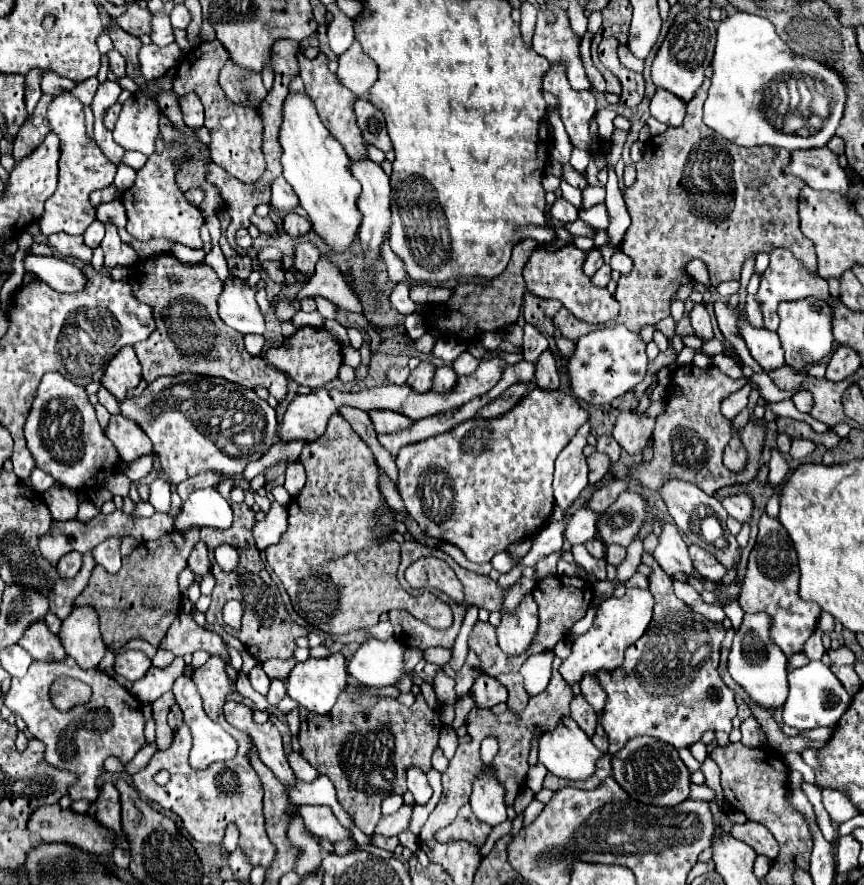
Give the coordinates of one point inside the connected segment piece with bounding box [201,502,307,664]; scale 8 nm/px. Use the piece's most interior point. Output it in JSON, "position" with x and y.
{"position":[267,630]}

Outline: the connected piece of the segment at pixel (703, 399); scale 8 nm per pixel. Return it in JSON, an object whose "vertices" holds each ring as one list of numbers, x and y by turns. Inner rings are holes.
{"vertices":[[691,364,673,370,669,394,665,396,665,412,655,418,655,430,653,430,655,458,647,464,637,466,631,464,627,478,641,482,641,486,645,486,651,492,659,492,659,488,667,484,667,480,683,480,695,484,699,490,707,494,713,494,721,486,749,482,751,478,755,478,763,438,741,438,749,456,745,470,731,472,723,464,723,450,731,440,731,422,721,414,719,404,729,394,741,390,747,382,749,382,747,378,733,380,715,366,701,370],[677,388,681,390,681,394,675,394]]}

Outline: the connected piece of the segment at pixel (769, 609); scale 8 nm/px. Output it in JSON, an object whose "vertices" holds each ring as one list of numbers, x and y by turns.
{"vertices":[[763,514,759,520,757,544,749,556,739,602,745,612,763,610,771,616,771,638,785,652,785,656,803,650,803,642,813,634,817,618,821,614,821,608,815,602,805,602,799,598,797,586,799,586,799,566,793,542,777,518,769,518,767,514]]}

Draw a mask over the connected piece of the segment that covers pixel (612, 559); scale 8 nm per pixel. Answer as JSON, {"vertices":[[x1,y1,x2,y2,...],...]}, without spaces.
{"vertices":[[609,546,607,548,607,556,605,560,611,564,611,566,619,566,625,558,625,548,623,546]]}

